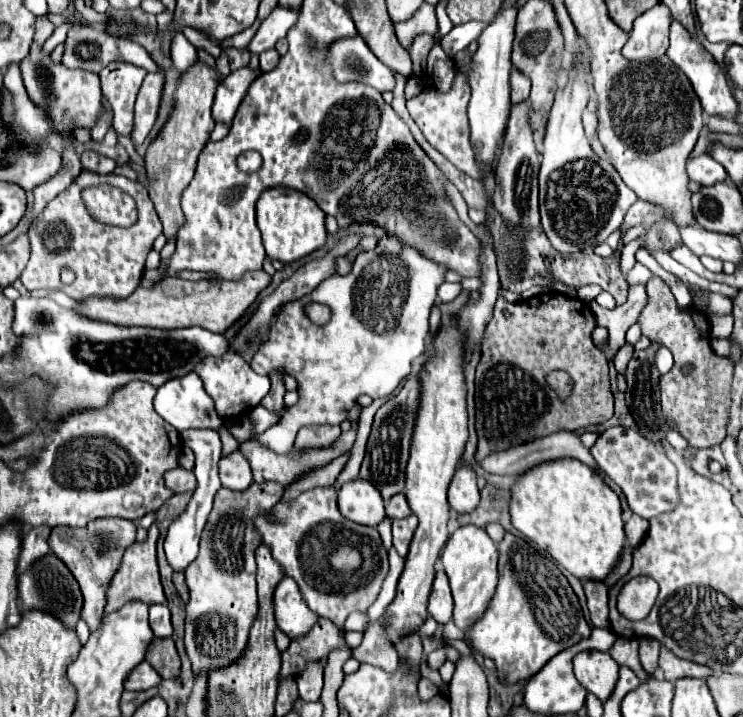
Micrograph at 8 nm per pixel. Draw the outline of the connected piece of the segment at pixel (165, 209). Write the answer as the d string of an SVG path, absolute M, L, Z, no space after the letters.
M200 60L194 66L190 66L178 82L178 88L174 92L174 106L172 106L172 112L170 112L166 124L162 126L158 136L152 140L152 144L148 146L146 172L156 176L156 182L148 188L148 192L150 192L150 198L154 202L158 216L164 224L166 238L176 236L178 228L184 224L184 214L180 208L180 194L194 178L196 160L198 160L210 132L216 126L210 116L210 108L214 102L216 86L220 82L222 82L222 74L218 72L216 66L202 64Z

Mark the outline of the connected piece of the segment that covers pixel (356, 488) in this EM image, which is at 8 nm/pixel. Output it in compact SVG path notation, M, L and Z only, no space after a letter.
M360 478L350 480L340 488L338 508L344 518L366 526L378 526L380 520L386 516L384 500L378 488Z

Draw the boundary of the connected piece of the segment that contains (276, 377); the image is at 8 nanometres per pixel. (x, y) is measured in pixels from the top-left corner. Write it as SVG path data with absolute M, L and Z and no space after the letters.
M270 372L268 376L272 380L272 388L260 404L270 412L280 412L284 408L284 392L286 392L284 382L282 382L282 374L280 372Z

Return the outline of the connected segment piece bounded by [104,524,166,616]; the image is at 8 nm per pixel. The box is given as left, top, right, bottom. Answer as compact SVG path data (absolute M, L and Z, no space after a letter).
M152 524L150 530L148 530L146 542L142 542L142 544L134 542L134 544L124 552L122 564L120 564L120 568L116 570L116 574L112 576L112 582L110 582L108 588L106 588L106 608L104 608L104 616L108 616L108 614L120 610L126 602L132 602L132 600L146 602L148 606L166 602L166 596L164 596L162 584L160 584L158 564L156 564L156 540L158 540L158 528L156 528L156 524Z

